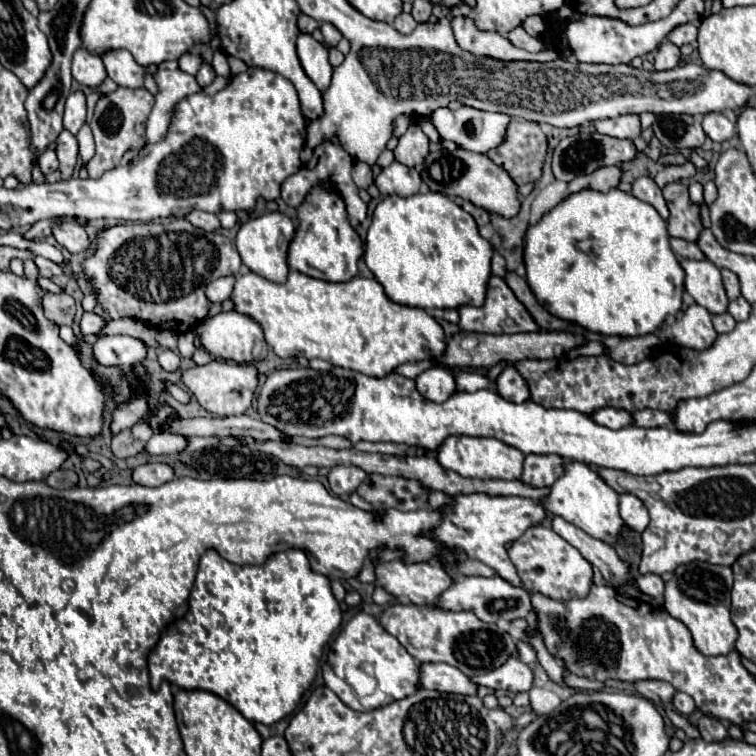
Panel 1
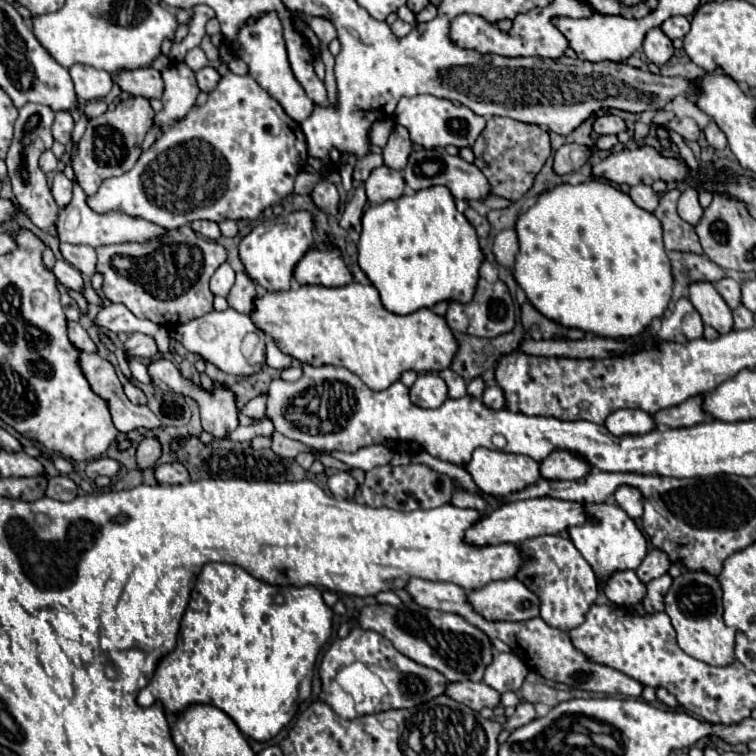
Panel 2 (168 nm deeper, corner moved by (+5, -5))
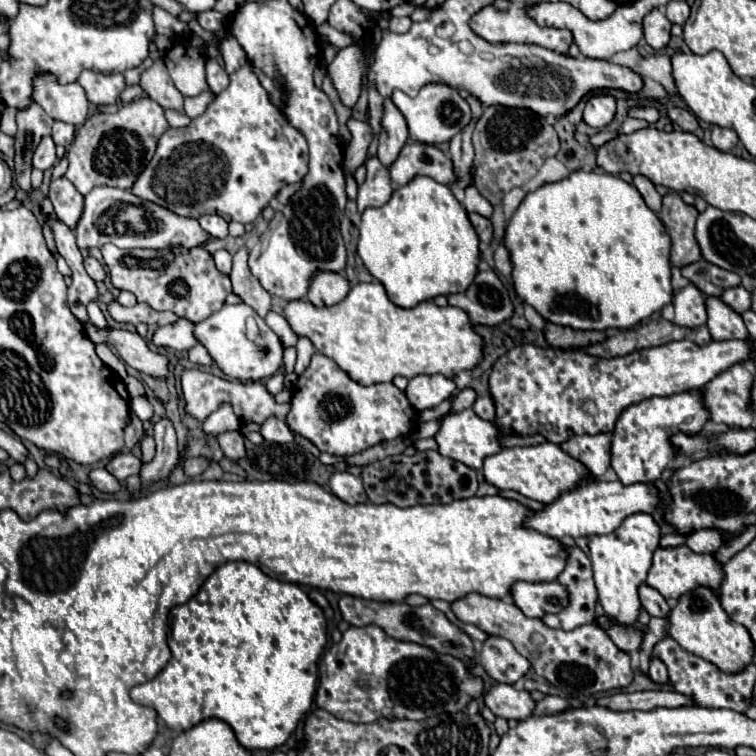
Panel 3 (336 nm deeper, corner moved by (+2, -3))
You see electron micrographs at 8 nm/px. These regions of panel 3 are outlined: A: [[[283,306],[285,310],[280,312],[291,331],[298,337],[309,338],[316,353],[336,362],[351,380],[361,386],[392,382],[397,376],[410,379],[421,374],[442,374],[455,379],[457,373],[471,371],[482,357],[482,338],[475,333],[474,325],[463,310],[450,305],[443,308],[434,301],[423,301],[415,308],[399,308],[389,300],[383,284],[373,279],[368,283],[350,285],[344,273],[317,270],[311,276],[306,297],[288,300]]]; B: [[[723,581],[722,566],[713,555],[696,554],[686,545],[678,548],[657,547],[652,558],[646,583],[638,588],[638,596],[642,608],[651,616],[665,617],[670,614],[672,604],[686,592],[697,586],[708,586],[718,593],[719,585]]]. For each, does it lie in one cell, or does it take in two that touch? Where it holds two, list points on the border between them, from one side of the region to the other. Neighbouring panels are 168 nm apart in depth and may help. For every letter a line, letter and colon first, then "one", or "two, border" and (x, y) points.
A: two, border (352, 285), (346, 296), (333, 305), (318, 306), (305, 298)
B: two, border (645, 583), (654, 587), (671, 604)

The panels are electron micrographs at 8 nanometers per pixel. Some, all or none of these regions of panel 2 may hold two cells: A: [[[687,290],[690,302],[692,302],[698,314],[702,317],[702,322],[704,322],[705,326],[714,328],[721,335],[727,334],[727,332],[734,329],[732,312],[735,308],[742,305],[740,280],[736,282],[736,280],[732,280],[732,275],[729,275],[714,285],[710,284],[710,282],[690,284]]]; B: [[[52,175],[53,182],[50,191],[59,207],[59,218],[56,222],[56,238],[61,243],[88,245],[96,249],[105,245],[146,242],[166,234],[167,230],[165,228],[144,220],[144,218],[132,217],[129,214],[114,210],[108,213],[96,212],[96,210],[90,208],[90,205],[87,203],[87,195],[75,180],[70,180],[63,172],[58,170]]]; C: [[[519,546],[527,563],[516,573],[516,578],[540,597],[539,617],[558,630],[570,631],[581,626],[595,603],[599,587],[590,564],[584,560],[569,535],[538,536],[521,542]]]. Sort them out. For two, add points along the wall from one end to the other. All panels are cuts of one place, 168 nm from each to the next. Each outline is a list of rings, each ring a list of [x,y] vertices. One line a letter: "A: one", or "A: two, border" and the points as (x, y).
A: two, border (713, 285), (721, 298), (732, 311)
B: two, border (74, 180), (72, 182), (71, 199), (59, 209)
C: one

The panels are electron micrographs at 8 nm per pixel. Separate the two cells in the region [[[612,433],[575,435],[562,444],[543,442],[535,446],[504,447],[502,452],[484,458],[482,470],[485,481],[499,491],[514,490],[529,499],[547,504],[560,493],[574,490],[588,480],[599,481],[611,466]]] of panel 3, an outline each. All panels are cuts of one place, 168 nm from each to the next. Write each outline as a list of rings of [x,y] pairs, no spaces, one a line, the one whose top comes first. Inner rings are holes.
[[[612,433],[594,435],[575,435],[558,446],[572,459],[583,464],[588,479],[599,481],[611,466]]]
[[[549,441],[535,446],[504,447],[502,452],[484,458],[482,470],[485,481],[499,491],[514,490],[521,496],[543,504],[555,500],[560,493],[574,490],[581,482],[589,480],[583,464],[572,459],[561,447]]]

